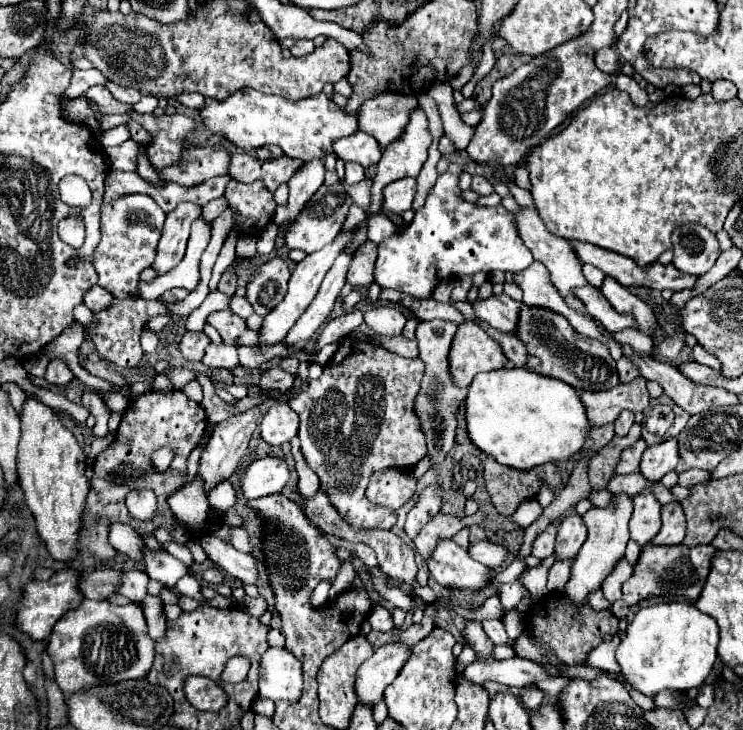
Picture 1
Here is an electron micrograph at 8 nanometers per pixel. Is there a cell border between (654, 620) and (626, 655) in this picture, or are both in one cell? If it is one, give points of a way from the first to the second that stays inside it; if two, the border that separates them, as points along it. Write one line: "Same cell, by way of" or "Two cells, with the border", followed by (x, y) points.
Same cell, by way of (640, 639)

